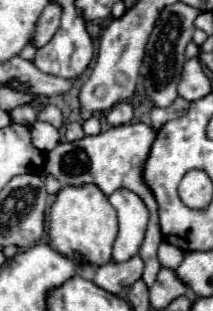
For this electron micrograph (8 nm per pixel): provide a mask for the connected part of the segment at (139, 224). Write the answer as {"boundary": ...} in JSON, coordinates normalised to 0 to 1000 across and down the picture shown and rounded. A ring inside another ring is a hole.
{"boundary":[[[559,605],[549,617],[531,617],[512,630],[512,650],[559,695],[559,759],[531,791],[531,836],[587,842],[634,823],[671,785],[700,682],[662,630],[606,617],[596,605]]]}

